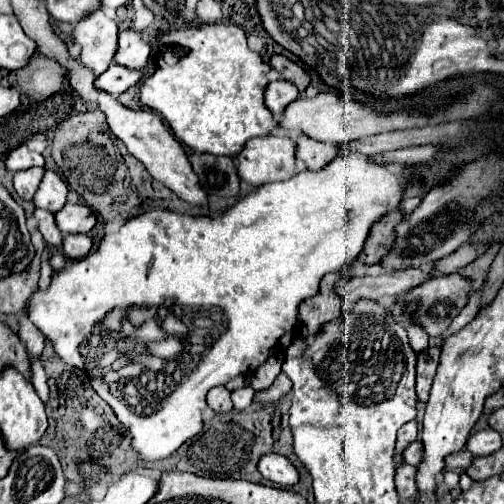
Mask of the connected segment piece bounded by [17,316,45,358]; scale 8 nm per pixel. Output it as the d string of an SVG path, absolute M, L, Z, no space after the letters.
M21 316L21 318L19 318L19 332L17 332L17 336L19 336L19 340L25 344L25 348L27 348L27 352L29 352L31 358L39 358L39 356L41 356L45 338L43 338L43 334L27 320L27 316Z

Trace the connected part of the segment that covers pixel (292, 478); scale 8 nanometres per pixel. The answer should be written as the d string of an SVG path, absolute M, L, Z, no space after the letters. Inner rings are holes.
M263 454L257 462L257 468L267 480L281 486L293 486L299 480L295 466L281 454Z

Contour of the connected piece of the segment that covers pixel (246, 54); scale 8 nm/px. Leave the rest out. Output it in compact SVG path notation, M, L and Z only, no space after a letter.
M199 24L195 28L173 30L161 36L161 50L163 54L157 58L157 70L141 86L141 102L159 112L173 130L175 138L195 152L229 158L239 156L247 140L269 136L273 128L279 126L275 118L283 114L289 102L295 102L301 96L297 86L287 80L269 84L267 72L271 68L261 60L257 52L249 50L245 32L233 24Z

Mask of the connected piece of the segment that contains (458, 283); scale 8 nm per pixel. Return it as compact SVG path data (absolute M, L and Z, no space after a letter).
M453 272L449 276L437 276L423 282L403 296L401 302L419 298L421 306L415 312L417 322L427 328L429 336L441 336L451 326L449 316L457 316L467 306L471 286L471 278Z

